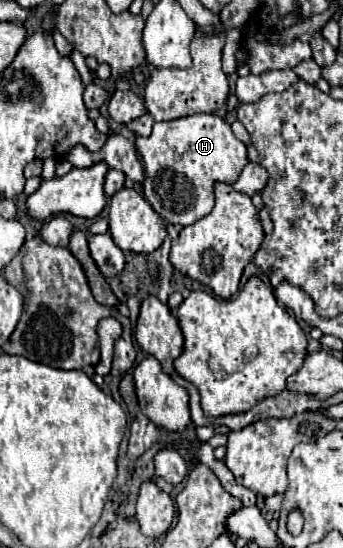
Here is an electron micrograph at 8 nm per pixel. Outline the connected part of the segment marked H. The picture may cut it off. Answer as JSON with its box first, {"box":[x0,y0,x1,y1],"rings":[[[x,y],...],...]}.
{"box":[136,114,248,226],"rings":[[[216,114],[156,122],[148,138],[136,138],[136,148],[144,162],[142,190],[146,202],[164,222],[180,226],[190,226],[204,218],[214,208],[214,184],[234,184],[248,162],[244,142]]]}

